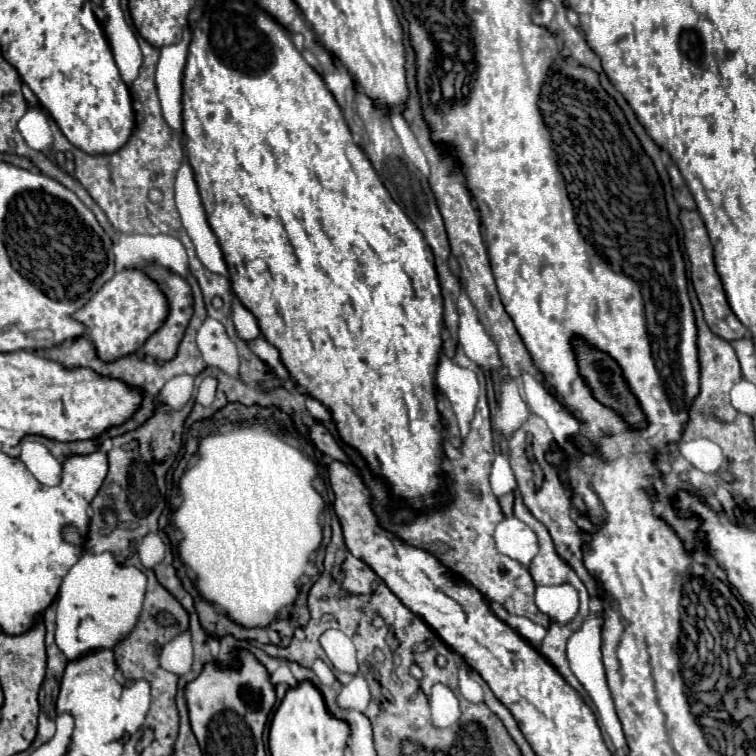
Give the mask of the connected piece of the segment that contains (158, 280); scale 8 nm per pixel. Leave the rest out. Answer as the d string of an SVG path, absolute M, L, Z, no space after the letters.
M148 261L142 267L132 267L132 269L140 269L144 275L148 275L160 287L160 291L166 295L166 301L168 301L168 307L170 307L164 325L156 333L152 333L148 337L148 341L144 343L144 347L140 351L144 355L152 355L156 361L168 361L168 359L172 359L176 355L176 349L178 349L178 345L180 345L180 341L184 337L184 331L186 331L186 327L188 327L190 319L192 319L192 303L194 303L192 289L190 289L190 285L188 285L188 281L184 277L172 273L170 269L158 265L154 261Z

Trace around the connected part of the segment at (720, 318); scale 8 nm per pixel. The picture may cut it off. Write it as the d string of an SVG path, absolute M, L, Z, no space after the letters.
M680 209L680 225L684 229L684 249L686 249L686 255L692 263L692 285L694 285L694 291L698 295L698 301L702 305L702 313L704 313L704 321L708 323L710 331L714 335L720 335L722 339L726 341L734 341L734 339L742 339L744 337L744 331L746 327L738 321L738 317L732 313L728 301L726 301L726 295L724 295L724 289L722 289L722 283L720 283L720 277L716 273L716 267L714 267L714 257L712 257L712 245L710 245L710 239L708 239L708 233L706 233L706 227L698 215L696 209Z

